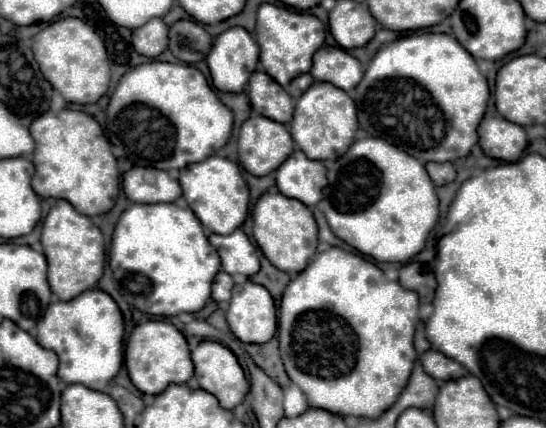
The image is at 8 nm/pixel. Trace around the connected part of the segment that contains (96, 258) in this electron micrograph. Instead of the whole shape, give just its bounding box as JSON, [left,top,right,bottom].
[40,199,104,301]

